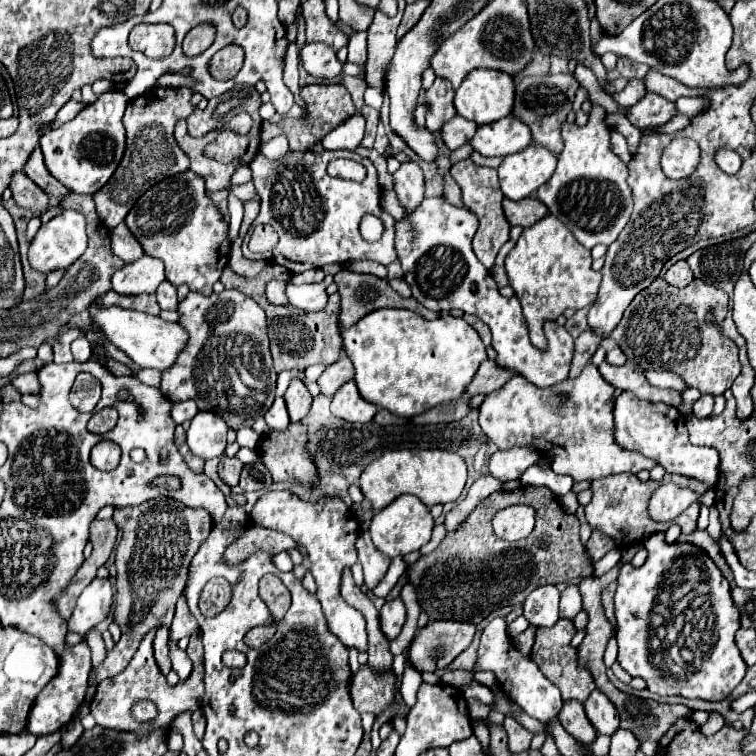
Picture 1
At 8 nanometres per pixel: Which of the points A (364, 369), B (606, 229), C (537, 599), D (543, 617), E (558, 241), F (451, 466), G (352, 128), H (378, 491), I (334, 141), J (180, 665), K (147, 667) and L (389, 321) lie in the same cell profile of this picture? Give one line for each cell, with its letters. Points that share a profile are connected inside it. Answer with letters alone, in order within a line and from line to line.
A L
B
C D
E
F H
G I
J
K

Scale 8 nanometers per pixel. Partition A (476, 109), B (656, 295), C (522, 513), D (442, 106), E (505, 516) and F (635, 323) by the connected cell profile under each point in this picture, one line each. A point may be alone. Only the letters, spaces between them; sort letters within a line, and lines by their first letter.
A
B F
C E
D

